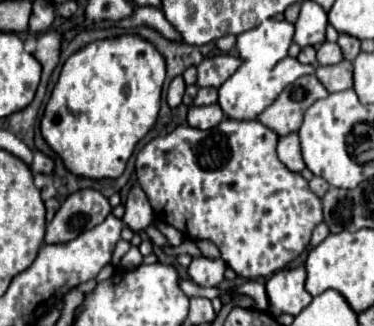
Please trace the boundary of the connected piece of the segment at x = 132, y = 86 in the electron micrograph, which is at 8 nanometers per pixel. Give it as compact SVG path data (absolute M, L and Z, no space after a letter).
M141 37L93 41L65 61L41 119L41 135L73 175L117 179L137 141L155 125L163 79L161 53Z

